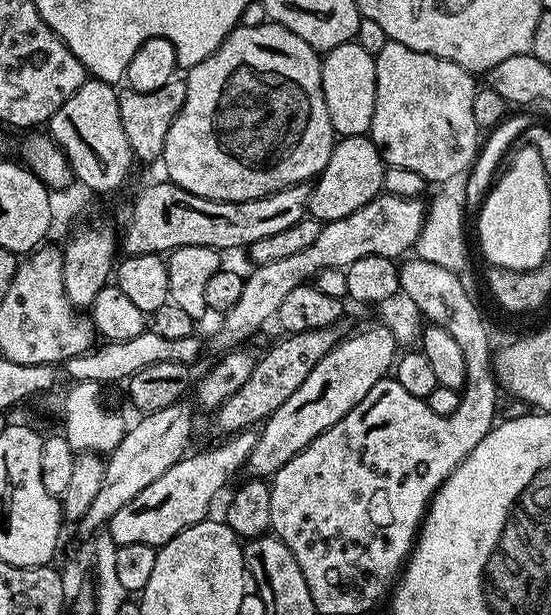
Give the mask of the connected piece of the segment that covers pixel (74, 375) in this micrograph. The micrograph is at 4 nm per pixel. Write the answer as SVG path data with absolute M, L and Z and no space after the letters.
M148 328L141 332L141 336L133 336L130 340L117 340L116 342L104 341L92 349L86 350L84 354L73 356L65 364L65 370L71 377L72 383L104 384L103 382L119 382L119 384L123 384L134 374L141 372L141 368L145 368L149 364L165 364L166 362L194 364L202 350L203 342L195 334L177 340L169 340L159 336L152 328Z

